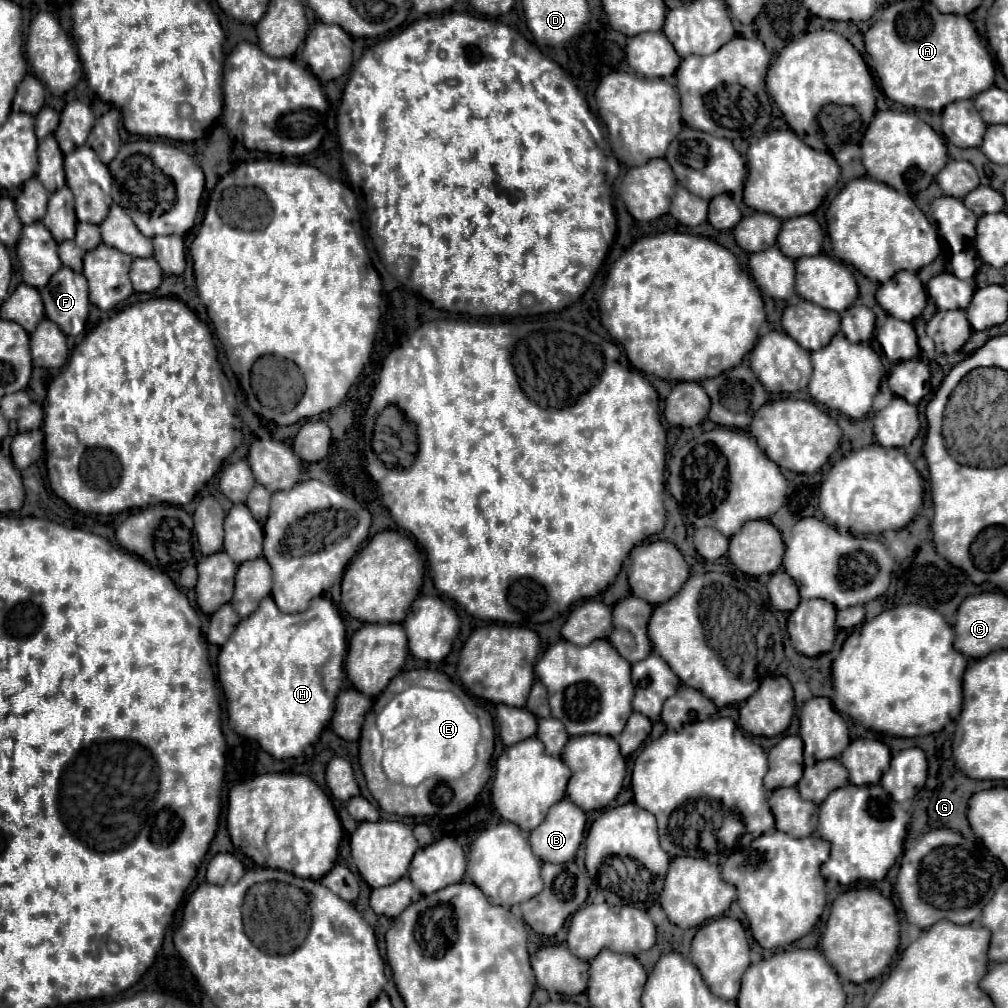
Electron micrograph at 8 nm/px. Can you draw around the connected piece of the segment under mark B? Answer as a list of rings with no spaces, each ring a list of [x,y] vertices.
[[[563,798],[553,804],[545,822],[531,830],[529,842],[543,862],[569,862],[575,858],[577,848],[585,834],[585,812]]]

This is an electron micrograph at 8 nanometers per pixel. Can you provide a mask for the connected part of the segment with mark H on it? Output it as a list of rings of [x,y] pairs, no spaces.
[[[271,596],[263,598],[259,608],[239,622],[217,658],[219,682],[229,704],[229,726],[239,736],[257,740],[265,752],[279,760],[301,756],[309,744],[319,740],[333,714],[333,702],[343,684],[343,656],[345,626],[331,600],[319,596],[305,612],[285,614],[277,608]]]

